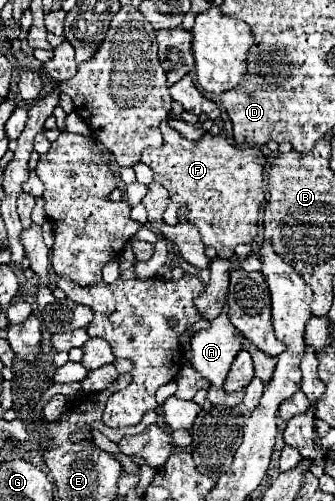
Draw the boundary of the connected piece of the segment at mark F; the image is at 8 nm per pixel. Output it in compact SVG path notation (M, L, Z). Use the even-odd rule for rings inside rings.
M161 122L163 146L145 148L141 162L155 172L155 182L169 190L171 202L163 212L169 226L179 222L177 208L187 206L187 220L201 232L201 242L217 250L221 258L233 258L237 244L251 244L257 238L259 208L263 202L263 170L265 156L259 148L243 148L229 144L223 136L205 134L203 140L191 142L183 138L169 122Z

